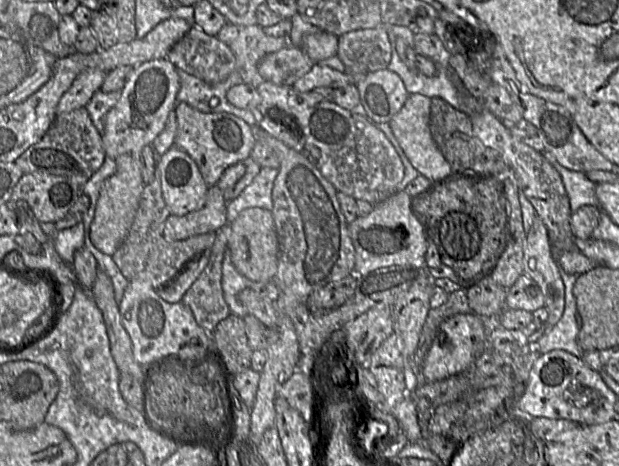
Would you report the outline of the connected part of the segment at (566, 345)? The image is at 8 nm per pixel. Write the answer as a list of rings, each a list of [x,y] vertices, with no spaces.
[[[562,271],[562,277],[565,284],[565,310],[563,315],[549,333],[545,333],[537,342],[529,344],[529,351],[537,351],[543,354],[551,350],[563,350],[581,358],[584,351],[577,343],[581,319],[572,293],[577,276]]]

